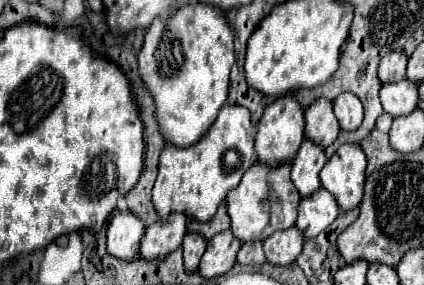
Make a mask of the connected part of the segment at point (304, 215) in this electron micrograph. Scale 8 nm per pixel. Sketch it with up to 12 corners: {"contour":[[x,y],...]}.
{"contour":[[318,189],[300,201],[296,227],[306,239],[320,235],[338,205]]}

